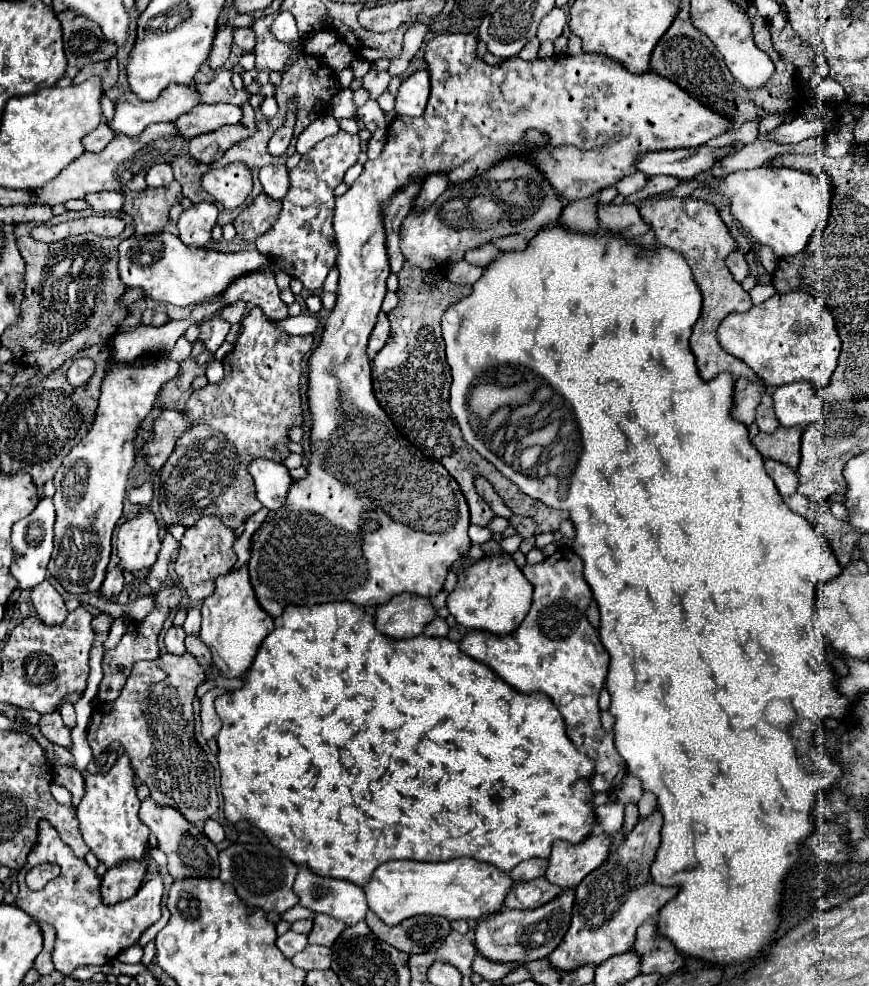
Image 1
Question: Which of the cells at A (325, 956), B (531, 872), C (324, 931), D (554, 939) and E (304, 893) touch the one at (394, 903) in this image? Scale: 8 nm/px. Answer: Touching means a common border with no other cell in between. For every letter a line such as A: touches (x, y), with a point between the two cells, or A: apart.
A: apart
B: touches (510, 878)
C: apart
D: touches (487, 913)
E: touches (365, 898)

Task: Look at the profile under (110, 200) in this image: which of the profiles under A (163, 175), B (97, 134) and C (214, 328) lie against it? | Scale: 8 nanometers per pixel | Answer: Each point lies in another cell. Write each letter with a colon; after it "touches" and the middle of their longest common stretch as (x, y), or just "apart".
A: apart
B: apart
C: apart

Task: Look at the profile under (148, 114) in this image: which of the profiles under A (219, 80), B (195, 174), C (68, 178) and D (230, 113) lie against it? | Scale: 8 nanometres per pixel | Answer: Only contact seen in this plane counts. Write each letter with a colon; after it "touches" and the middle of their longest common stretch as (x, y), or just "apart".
A: touches (196, 93)
B: apart
C: touches (143, 130)
D: touches (186, 111)

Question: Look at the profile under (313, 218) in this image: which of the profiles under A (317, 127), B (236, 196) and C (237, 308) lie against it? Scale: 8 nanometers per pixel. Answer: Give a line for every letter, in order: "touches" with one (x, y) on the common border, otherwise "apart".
A: touches (320, 141)
B: apart
C: apart

